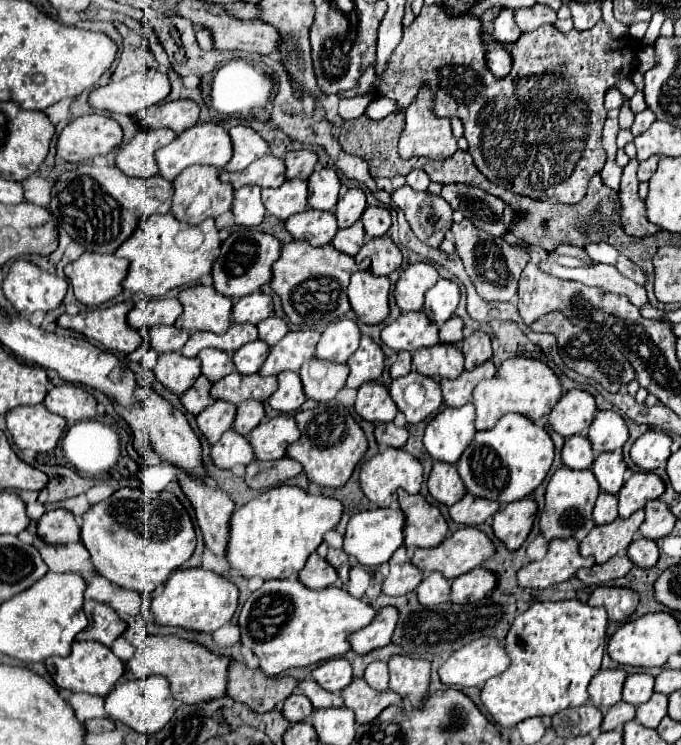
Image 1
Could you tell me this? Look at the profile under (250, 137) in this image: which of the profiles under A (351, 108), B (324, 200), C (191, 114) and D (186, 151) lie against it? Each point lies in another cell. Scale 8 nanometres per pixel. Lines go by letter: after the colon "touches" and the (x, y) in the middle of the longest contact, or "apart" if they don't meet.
A: apart
B: apart
C: apart
D: touches (232, 149)

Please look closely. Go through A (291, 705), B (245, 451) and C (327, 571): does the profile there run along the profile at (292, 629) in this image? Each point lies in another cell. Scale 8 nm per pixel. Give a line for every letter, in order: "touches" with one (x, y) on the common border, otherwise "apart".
A: apart
B: apart
C: touches (308, 586)

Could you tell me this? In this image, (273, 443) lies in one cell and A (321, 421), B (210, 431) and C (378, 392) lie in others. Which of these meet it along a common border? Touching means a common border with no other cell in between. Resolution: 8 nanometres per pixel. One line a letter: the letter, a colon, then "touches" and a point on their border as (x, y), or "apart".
A: touches (298, 437)
B: apart
C: apart

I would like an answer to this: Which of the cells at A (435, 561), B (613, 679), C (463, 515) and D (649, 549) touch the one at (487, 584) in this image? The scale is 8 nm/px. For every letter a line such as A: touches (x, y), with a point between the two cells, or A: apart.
A: touches (466, 572)
B: apart
C: apart
D: apart

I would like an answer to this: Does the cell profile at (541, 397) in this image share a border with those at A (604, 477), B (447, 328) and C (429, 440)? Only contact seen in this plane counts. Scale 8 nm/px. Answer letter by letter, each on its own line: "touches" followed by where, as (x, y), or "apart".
A: apart
B: apart
C: touches (474, 415)

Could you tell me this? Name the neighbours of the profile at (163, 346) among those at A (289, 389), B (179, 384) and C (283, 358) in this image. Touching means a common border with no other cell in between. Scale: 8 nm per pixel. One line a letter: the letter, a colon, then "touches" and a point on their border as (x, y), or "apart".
A: apart
B: touches (170, 352)
C: apart

